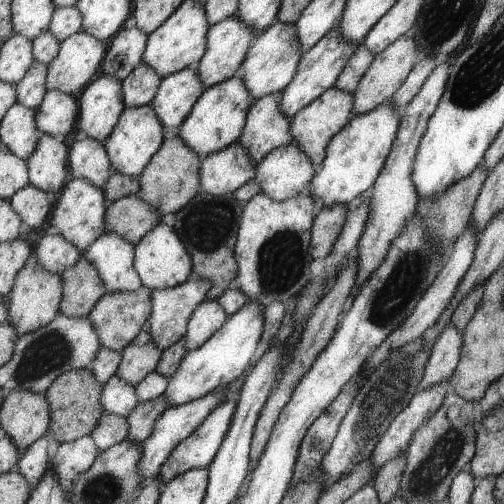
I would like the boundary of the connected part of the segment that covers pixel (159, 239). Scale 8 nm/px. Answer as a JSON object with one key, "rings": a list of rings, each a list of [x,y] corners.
{"rings":[[[160,223],[153,228],[152,232],[149,232],[149,235],[145,236],[144,240],[141,240],[141,243],[136,245],[134,266],[137,273],[140,274],[144,286],[151,290],[174,288],[186,284],[195,277],[191,254],[176,230],[167,224]]]}

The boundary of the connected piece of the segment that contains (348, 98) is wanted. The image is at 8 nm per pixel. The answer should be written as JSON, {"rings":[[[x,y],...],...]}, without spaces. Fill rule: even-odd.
{"rings":[[[336,87],[331,88],[312,104],[309,104],[309,107],[303,108],[293,118],[290,125],[293,138],[292,143],[297,144],[301,151],[305,152],[306,156],[309,156],[313,165],[315,165],[316,172],[320,172],[331,140],[354,118],[354,99],[352,94]]]}

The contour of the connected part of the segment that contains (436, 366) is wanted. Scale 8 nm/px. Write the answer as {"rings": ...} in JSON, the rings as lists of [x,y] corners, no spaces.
{"rings":[[[451,320],[431,348],[430,360],[422,381],[422,390],[450,381],[460,364],[463,347],[464,332]]]}

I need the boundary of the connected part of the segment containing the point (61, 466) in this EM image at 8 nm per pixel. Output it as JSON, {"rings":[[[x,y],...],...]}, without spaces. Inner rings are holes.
{"rings":[[[91,435],[71,443],[60,444],[52,461],[67,493],[71,493],[78,478],[93,467],[101,452],[103,451],[99,451]]]}

